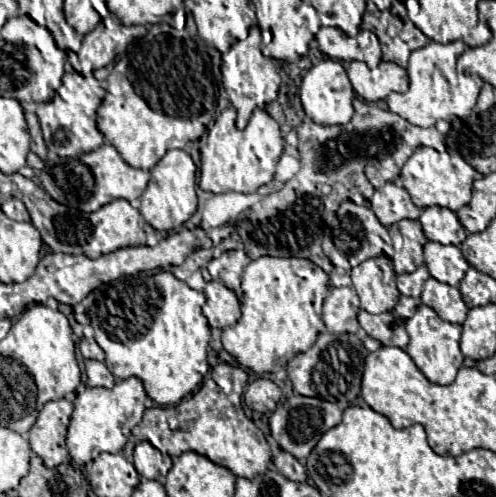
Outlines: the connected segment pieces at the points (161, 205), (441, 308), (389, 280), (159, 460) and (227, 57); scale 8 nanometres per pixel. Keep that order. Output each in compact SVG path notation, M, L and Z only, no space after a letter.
M168 150L166 156L152 168L152 178L140 196L140 214L156 230L180 230L196 212L196 166L184 150Z
M428 278L422 292L422 302L430 306L442 320L452 324L462 324L466 320L468 308L460 298L460 290L456 286L448 286L438 282L436 278Z
M388 256L364 260L350 272L350 276L360 298L360 308L366 312L382 314L396 306L400 292L396 288L396 274Z
M138 442L134 448L134 466L140 476L158 480L169 472L172 467L172 458L160 454L150 442Z
M248 30L248 36L242 42L234 42L230 46L228 52L222 54L222 86L226 88L226 94L232 102L232 106L238 112L238 120L236 120L236 128L244 130L254 108L256 106L264 106L268 102L272 102L278 94L278 84L280 84L280 76L276 70L276 62L272 58L266 58L260 50L262 46L262 36L260 30Z

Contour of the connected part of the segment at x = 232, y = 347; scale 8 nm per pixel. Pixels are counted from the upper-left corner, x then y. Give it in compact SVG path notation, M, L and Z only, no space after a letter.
M262 256L252 260L242 274L242 286L238 292L242 318L222 330L222 346L224 350L238 360L240 366L254 370L256 374L270 374L278 372L292 360L296 354L306 352L314 346L316 336L324 332L324 324L320 314L325 300L324 291L328 288L328 275L322 268L304 258L272 258Z

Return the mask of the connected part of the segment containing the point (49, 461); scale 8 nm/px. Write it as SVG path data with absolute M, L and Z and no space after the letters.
M68 400L44 404L38 420L30 428L30 446L42 458L46 468L54 468L68 456L66 428L74 406Z

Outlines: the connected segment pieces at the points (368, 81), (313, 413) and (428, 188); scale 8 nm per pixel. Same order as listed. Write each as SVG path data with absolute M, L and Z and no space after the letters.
M353 60L348 66L348 78L354 86L354 92L367 102L385 100L391 92L404 93L408 90L408 74L394 62L382 60L376 68L368 68L364 62Z
M294 394L284 404L278 404L276 412L270 416L270 434L282 450L290 452L294 458L298 458L304 464L306 456L310 454L314 444L320 440L322 432L340 424L340 420L342 420L342 410L336 404L320 398L306 398L306 396Z
M418 148L414 156L404 164L400 180L404 188L410 192L412 202L418 208L426 206L446 206L450 210L458 210L470 202L472 182L474 182L476 170L466 162L457 151L436 152L434 148Z

